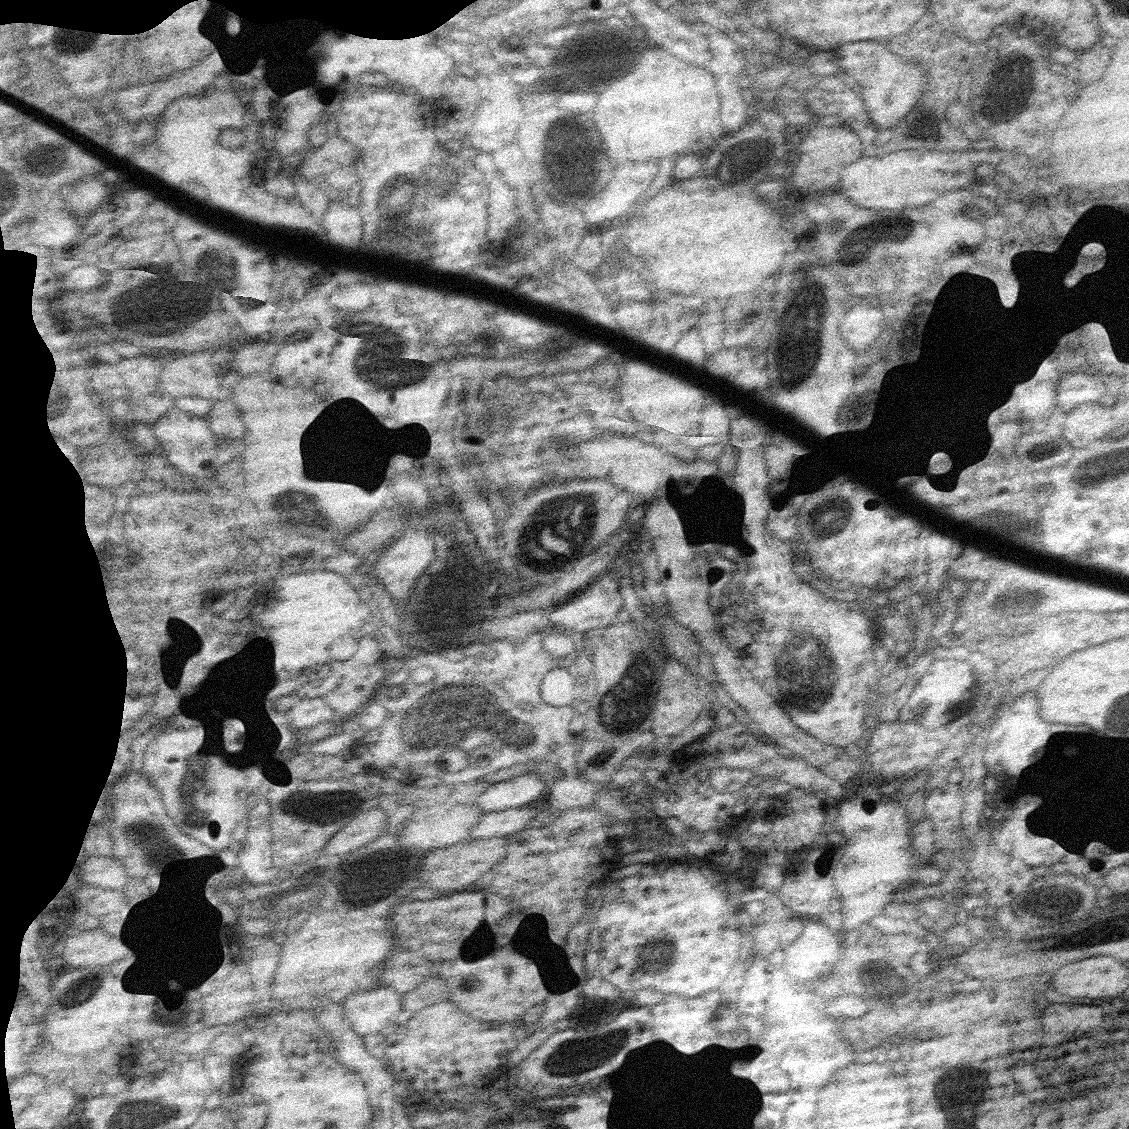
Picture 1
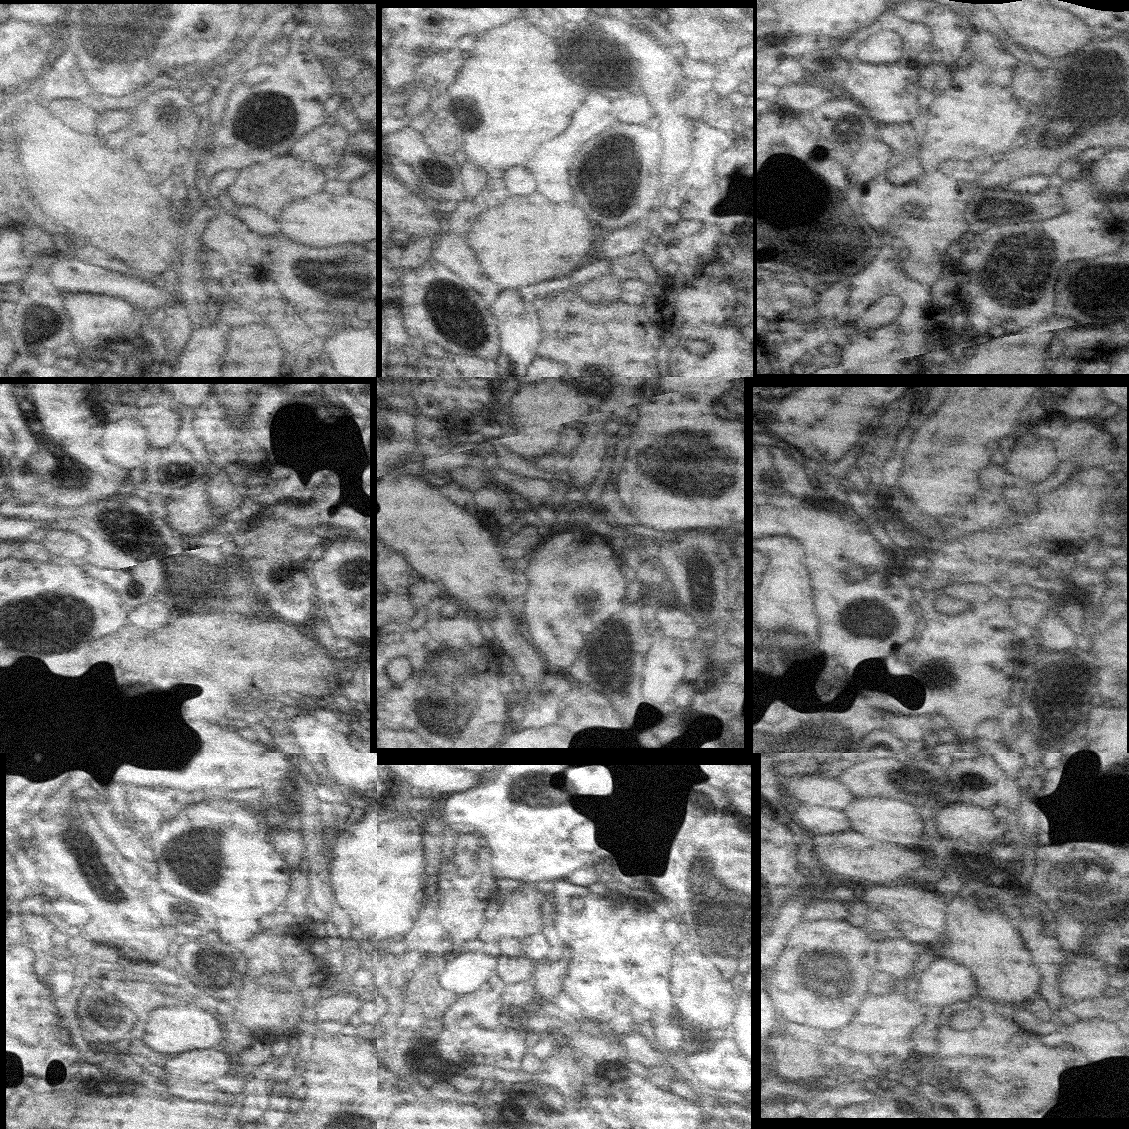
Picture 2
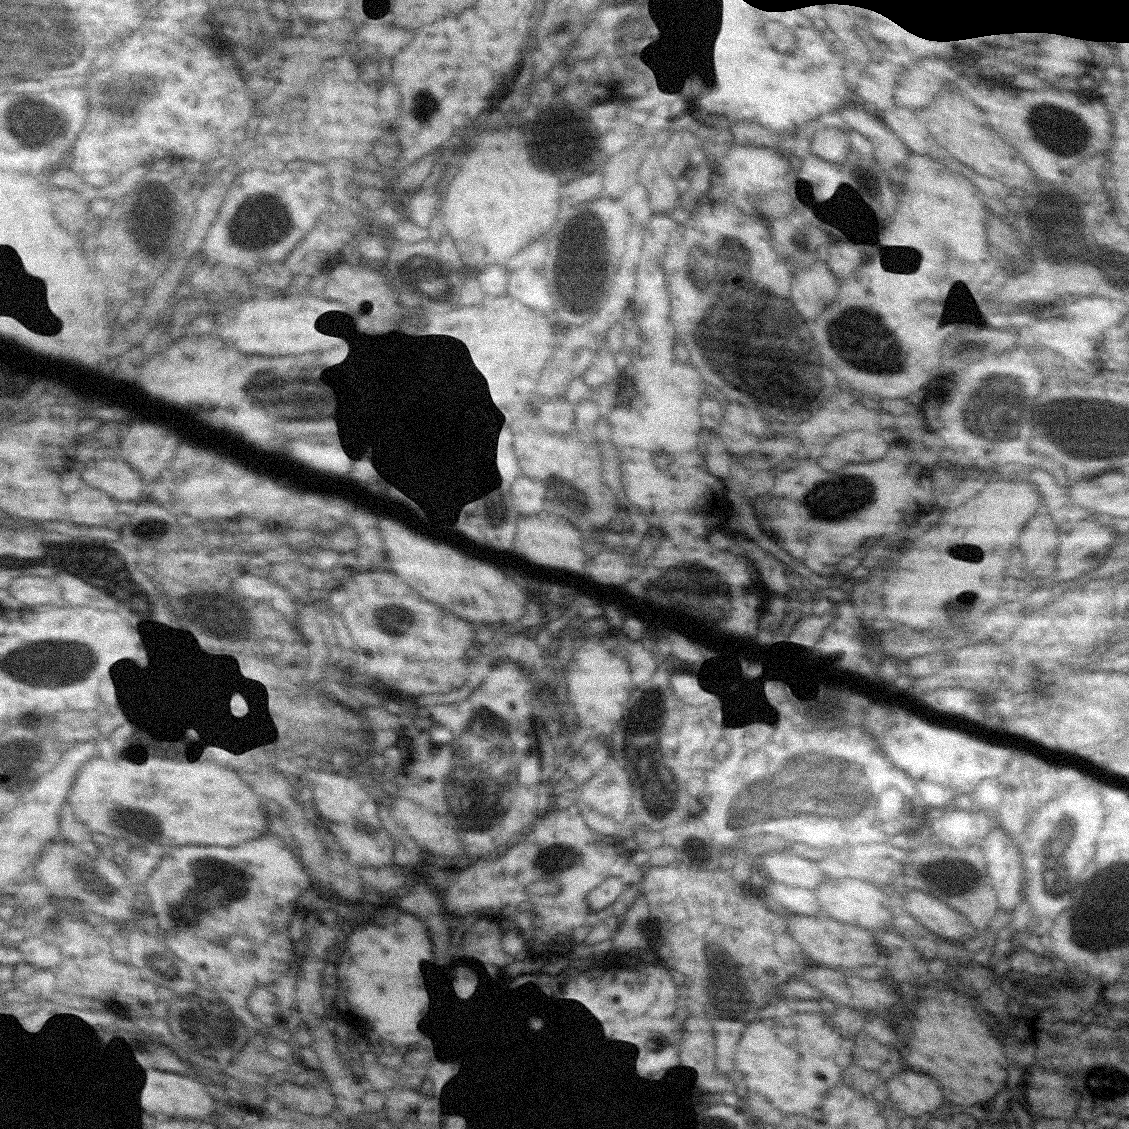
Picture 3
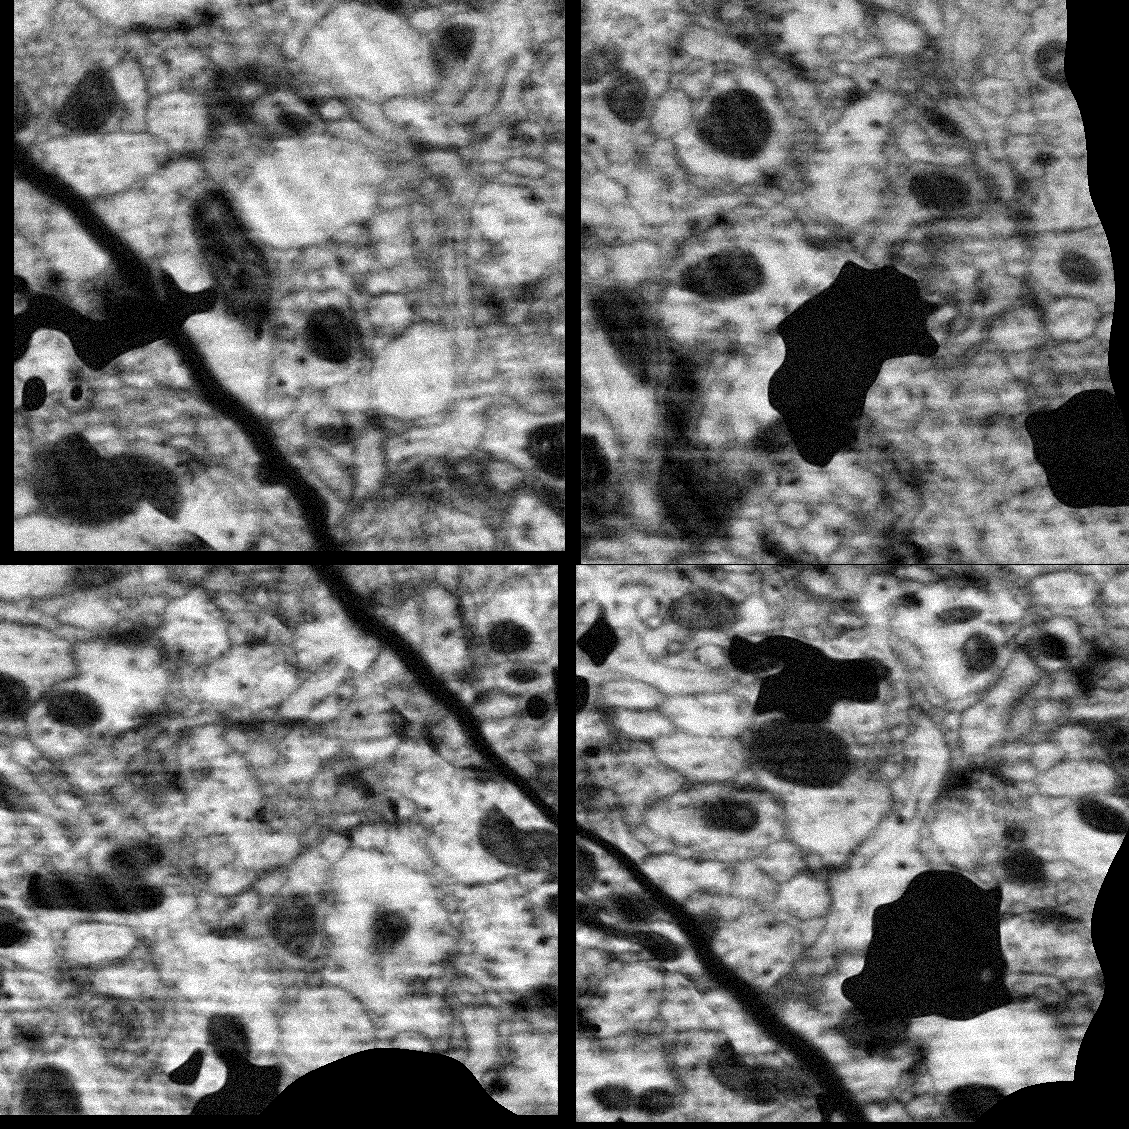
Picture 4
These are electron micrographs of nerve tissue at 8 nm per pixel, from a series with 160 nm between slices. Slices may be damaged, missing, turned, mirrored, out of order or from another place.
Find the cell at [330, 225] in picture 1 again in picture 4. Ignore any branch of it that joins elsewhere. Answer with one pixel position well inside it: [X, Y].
[670, 114]

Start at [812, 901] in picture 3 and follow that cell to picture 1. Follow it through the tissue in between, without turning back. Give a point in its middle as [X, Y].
[495, 825]

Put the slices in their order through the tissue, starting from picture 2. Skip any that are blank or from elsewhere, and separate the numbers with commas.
2, 3, 1, 4

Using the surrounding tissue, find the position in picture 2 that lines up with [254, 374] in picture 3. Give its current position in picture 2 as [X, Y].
[292, 254]

